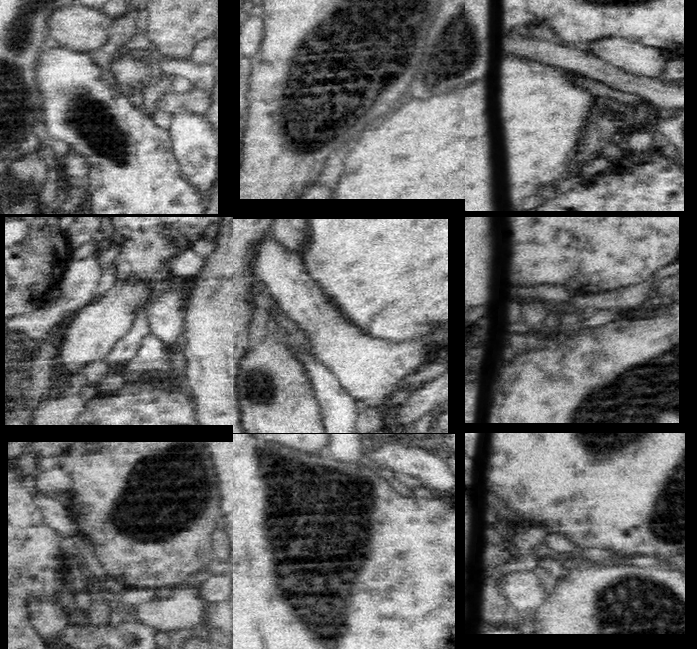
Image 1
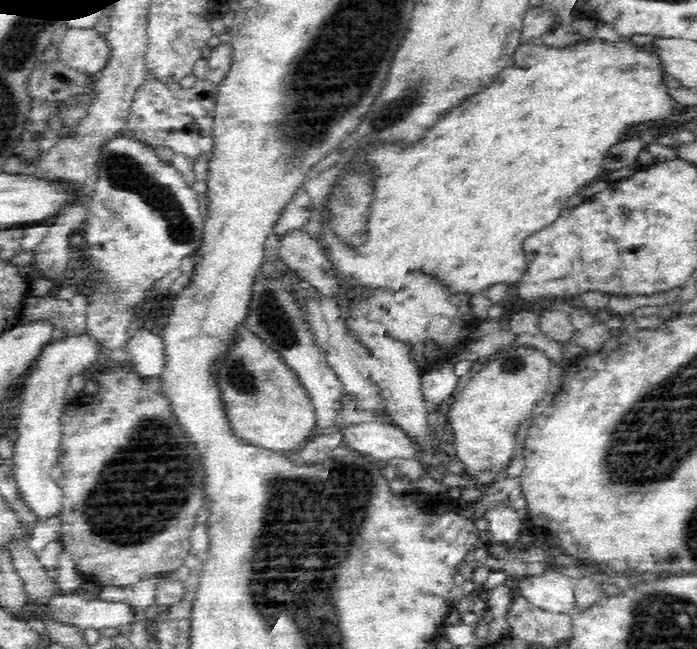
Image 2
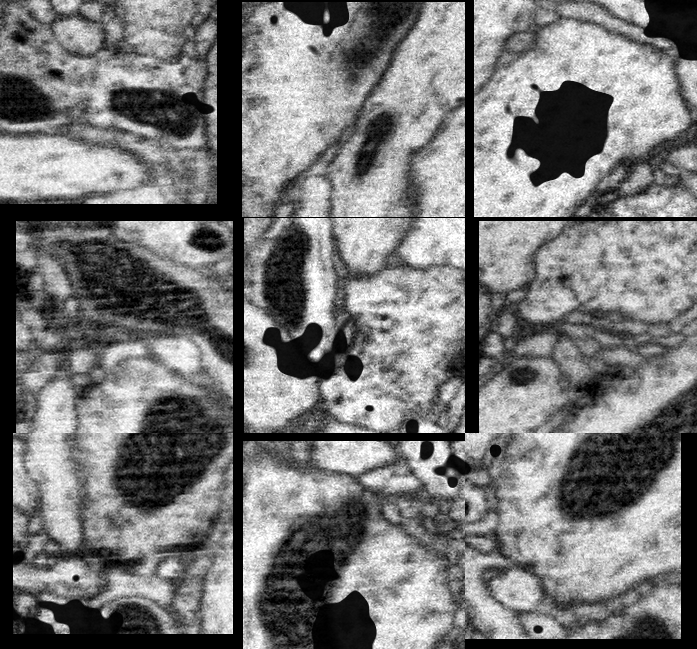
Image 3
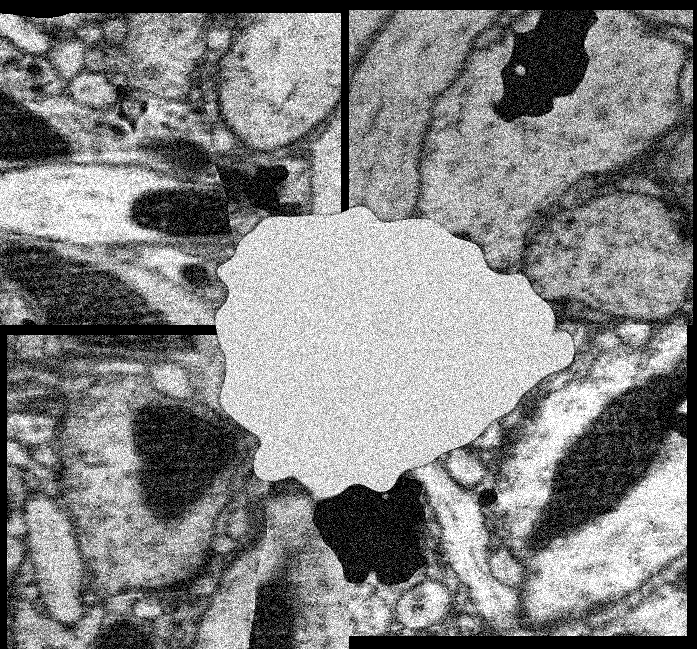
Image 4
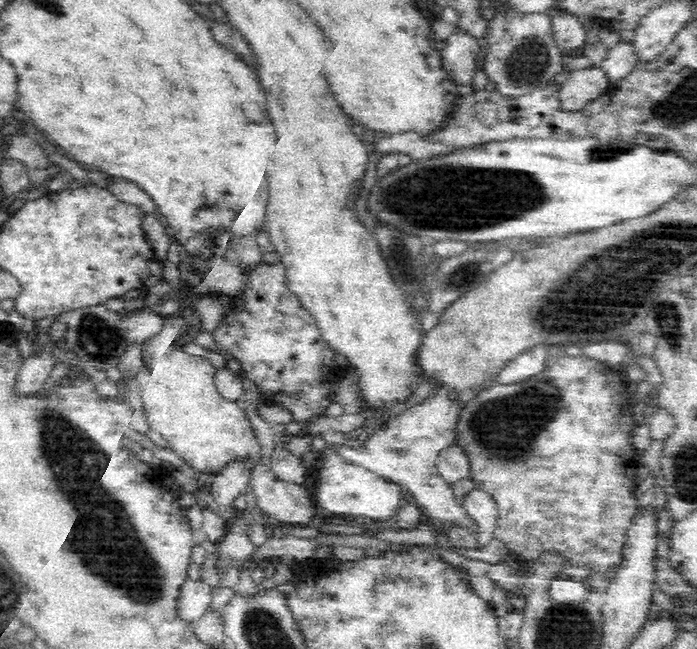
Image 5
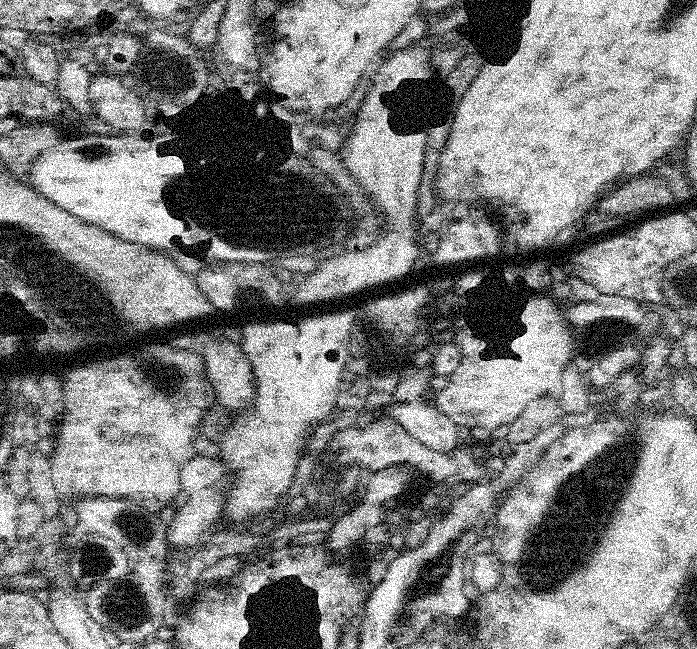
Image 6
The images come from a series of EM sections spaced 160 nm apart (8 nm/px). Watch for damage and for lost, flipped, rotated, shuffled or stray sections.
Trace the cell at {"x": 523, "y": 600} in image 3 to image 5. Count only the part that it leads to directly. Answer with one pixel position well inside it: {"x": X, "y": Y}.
{"x": 195, "y": 596}

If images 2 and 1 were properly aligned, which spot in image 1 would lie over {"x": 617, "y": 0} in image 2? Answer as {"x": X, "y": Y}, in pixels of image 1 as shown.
{"x": 577, "y": 4}

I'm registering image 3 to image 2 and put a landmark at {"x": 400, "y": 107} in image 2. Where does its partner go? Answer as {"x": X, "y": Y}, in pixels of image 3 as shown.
{"x": 414, "y": 97}

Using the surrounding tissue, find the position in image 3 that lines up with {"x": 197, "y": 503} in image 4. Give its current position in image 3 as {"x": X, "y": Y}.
{"x": 203, "y": 463}

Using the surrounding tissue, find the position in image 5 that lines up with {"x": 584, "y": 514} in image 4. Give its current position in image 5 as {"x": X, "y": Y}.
{"x": 95, "y": 555}

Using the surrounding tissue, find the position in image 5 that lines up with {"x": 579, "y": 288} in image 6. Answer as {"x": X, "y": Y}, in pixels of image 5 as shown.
{"x": 118, "y": 297}

